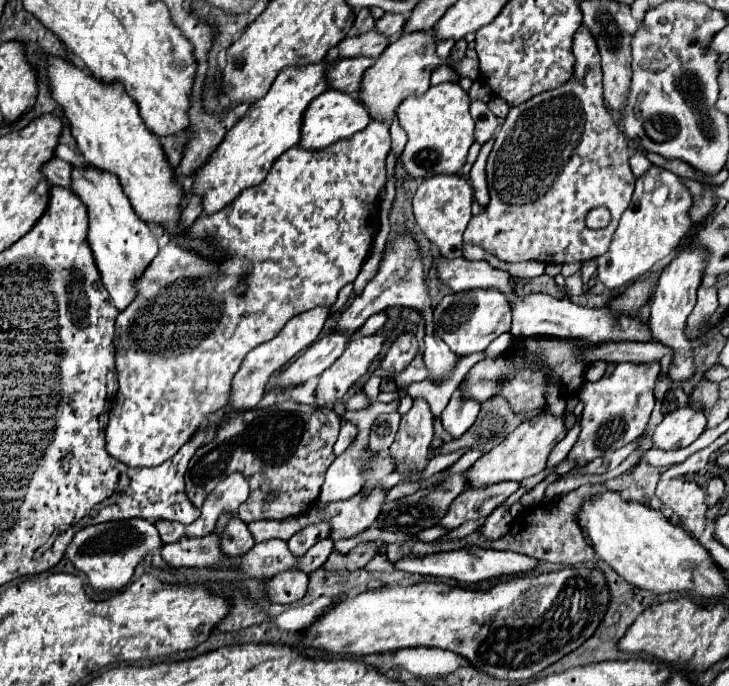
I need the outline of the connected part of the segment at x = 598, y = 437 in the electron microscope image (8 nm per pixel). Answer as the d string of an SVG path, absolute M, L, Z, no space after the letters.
M621 362L615 366L611 376L601 378L599 382L585 382L577 394L579 400L585 404L579 422L581 434L567 458L577 462L591 462L593 458L599 458L605 452L619 450L625 444L637 440L645 430L651 410L655 406L653 388L659 370L661 370L659 364Z

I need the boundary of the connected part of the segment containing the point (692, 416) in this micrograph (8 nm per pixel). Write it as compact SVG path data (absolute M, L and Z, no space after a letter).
M689 406L677 408L675 412L669 412L653 430L653 446L665 452L685 448L703 434L705 424L705 412L695 412Z

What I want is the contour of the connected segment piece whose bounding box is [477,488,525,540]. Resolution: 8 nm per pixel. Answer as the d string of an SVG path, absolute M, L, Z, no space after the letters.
M521 488L519 492L515 492L507 502L503 502L491 516L487 516L485 518L485 522L479 526L479 534L483 534L483 536L487 536L487 538L491 538L491 540L497 540L499 536L503 536L503 532L507 532L507 528L509 528L509 522L511 522L511 514L509 514L509 510L505 510L505 508L509 508L515 500L519 500L521 496L525 494L525 488Z

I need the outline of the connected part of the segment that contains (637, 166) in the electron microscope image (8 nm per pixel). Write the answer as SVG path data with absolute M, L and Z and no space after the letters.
M631 152L631 170L633 170L635 178L641 178L649 168L651 168L651 162L643 154Z

